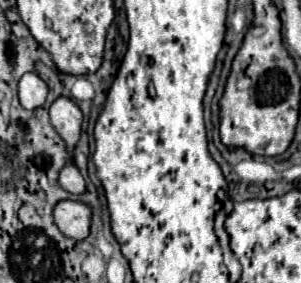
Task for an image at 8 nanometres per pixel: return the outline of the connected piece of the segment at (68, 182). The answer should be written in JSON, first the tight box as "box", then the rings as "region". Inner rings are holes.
{"box":[59,164,87,194],"region":[[[71,164],[61,170],[59,186],[65,188],[67,192],[71,192],[71,194],[85,194],[85,190],[87,190],[81,172],[79,172],[75,166],[71,166]]]}

